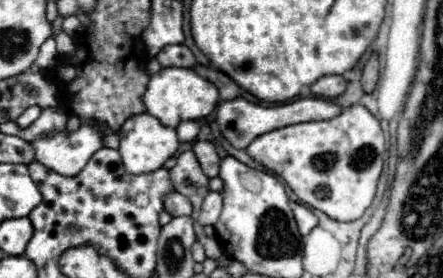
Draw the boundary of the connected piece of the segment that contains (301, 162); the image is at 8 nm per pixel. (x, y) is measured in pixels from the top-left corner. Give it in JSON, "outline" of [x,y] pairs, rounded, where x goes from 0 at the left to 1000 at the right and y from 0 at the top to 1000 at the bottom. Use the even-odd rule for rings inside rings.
{"outline":[[[795,374],[767,417],[745,432],[682,439],[600,475],[582,489],[555,547],[600,612],[628,626],[686,734],[727,755],[745,784],[767,791],[763,799],[822,791],[813,856],[840,791],[853,806],[849,835],[858,827],[871,766],[833,766],[831,741],[844,705],[851,712],[849,662],[862,626],[871,504],[853,424],[817,374]],[[822,755],[824,777],[808,788]]]}

